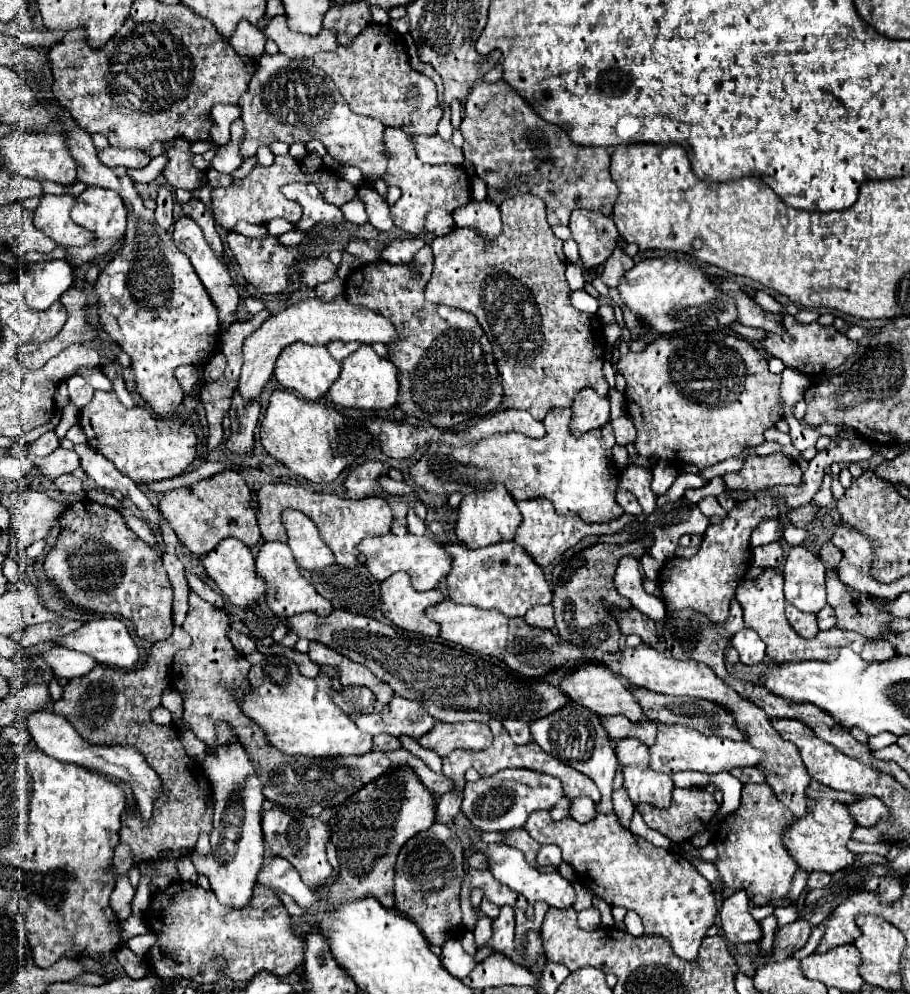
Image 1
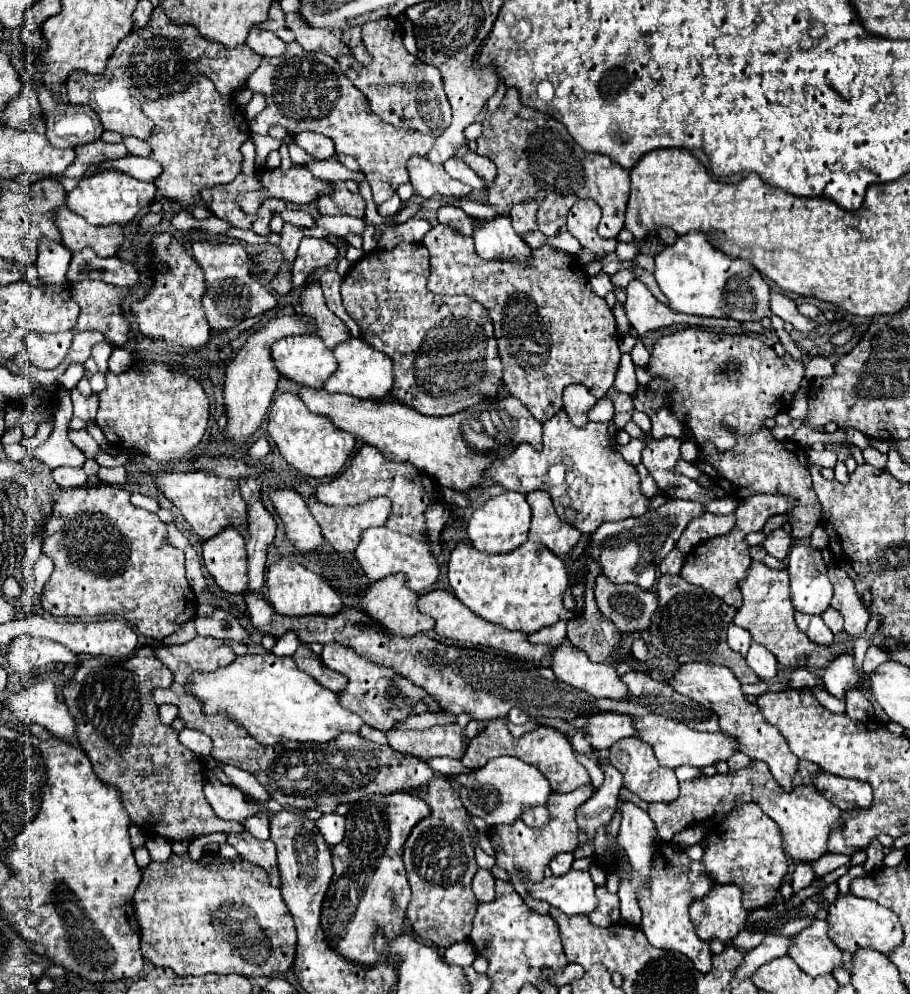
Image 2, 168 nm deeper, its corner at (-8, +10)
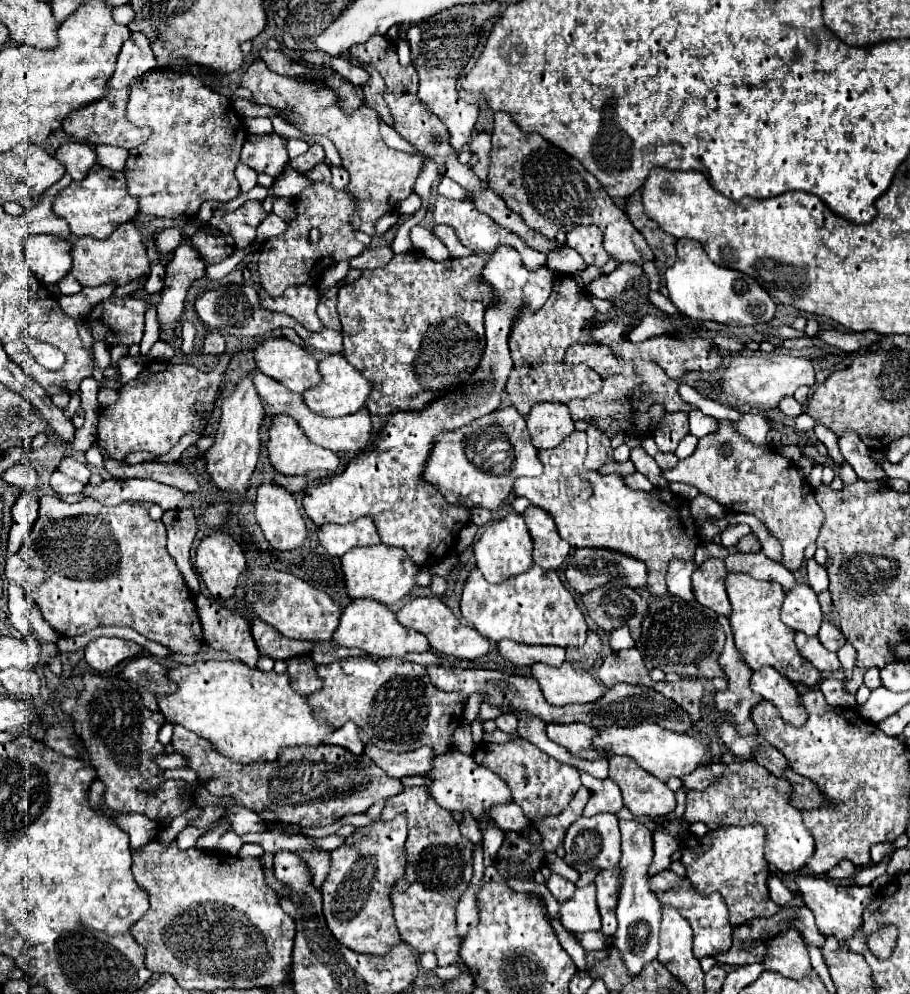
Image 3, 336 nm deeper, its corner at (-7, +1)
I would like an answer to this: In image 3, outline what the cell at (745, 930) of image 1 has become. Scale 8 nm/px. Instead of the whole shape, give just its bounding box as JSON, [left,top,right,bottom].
[651,870,733,958]

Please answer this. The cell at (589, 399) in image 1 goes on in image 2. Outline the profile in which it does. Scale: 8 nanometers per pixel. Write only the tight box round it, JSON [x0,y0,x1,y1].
[562,385,596,427]

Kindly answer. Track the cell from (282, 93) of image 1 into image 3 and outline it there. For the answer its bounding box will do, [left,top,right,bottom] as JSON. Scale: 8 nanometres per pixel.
[241,58,425,236]

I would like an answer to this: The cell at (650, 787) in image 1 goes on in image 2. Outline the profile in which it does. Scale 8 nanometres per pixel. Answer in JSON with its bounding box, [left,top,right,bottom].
[610,737,678,803]

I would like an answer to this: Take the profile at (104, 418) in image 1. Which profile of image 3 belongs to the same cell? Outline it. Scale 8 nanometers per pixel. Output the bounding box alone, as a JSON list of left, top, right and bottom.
[97,354,230,460]

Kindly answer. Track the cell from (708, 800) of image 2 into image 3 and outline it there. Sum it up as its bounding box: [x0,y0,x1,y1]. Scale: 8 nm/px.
[681,762,815,872]

